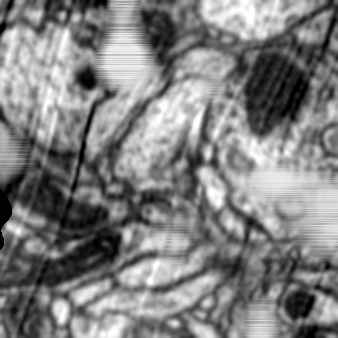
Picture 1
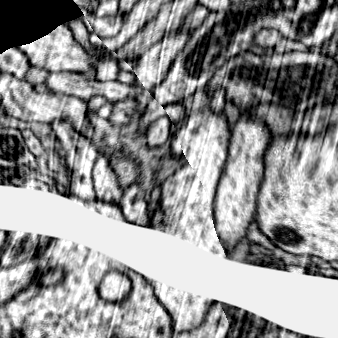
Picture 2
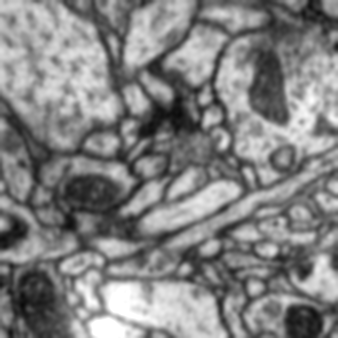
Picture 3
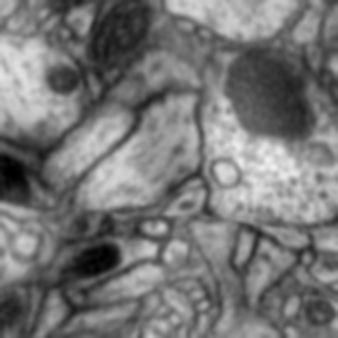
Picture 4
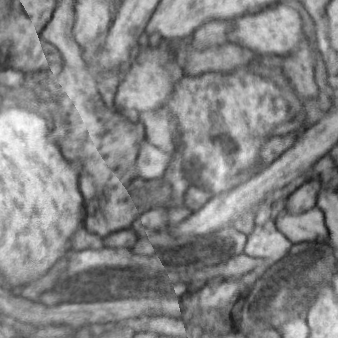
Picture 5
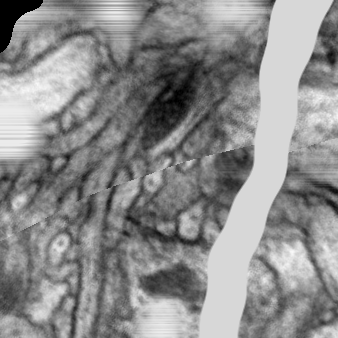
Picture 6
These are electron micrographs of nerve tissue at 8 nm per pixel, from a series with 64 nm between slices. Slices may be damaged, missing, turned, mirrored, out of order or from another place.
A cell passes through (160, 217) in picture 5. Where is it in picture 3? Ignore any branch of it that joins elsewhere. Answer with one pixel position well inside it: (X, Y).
(195, 175)

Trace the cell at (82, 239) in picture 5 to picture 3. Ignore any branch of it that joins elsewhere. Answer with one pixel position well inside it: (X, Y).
(103, 143)

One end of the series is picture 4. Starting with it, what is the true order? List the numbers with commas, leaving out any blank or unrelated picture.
4, 2, 1, 3, 6, 5

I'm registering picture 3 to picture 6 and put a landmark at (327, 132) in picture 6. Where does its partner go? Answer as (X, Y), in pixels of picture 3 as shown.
(42, 75)

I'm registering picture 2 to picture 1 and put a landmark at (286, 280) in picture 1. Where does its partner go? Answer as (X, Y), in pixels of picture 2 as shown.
(36, 158)

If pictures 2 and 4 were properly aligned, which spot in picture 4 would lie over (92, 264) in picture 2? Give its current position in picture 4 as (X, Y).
(233, 201)

